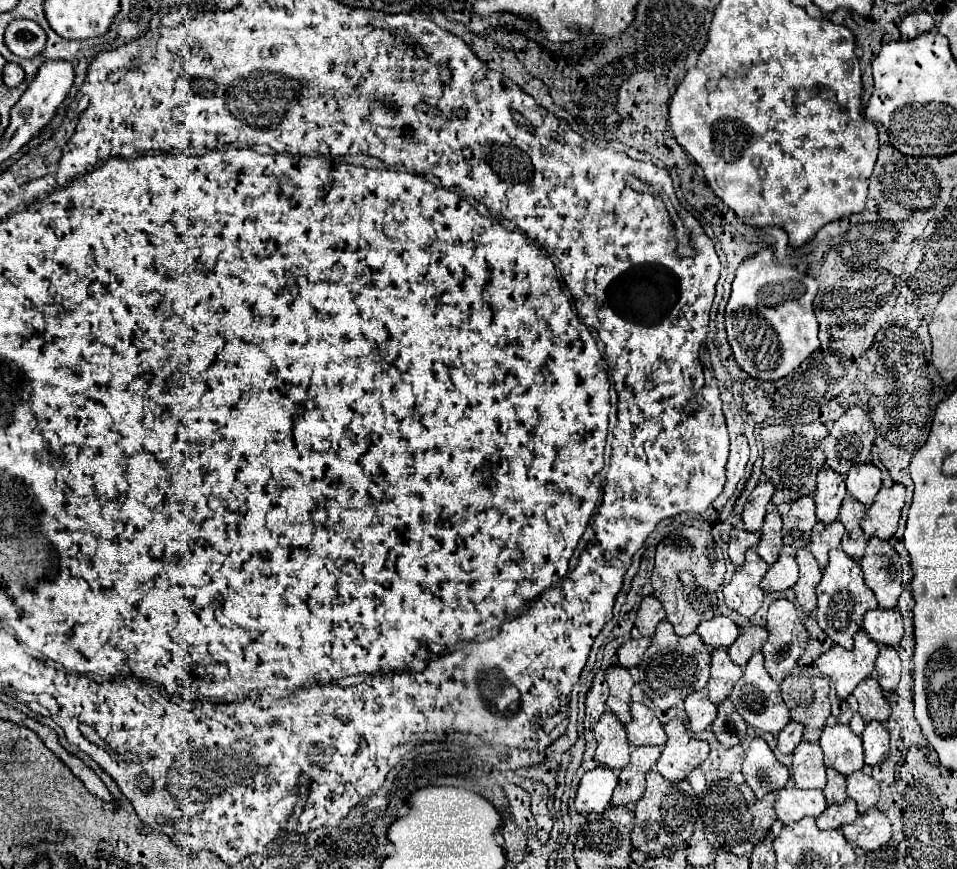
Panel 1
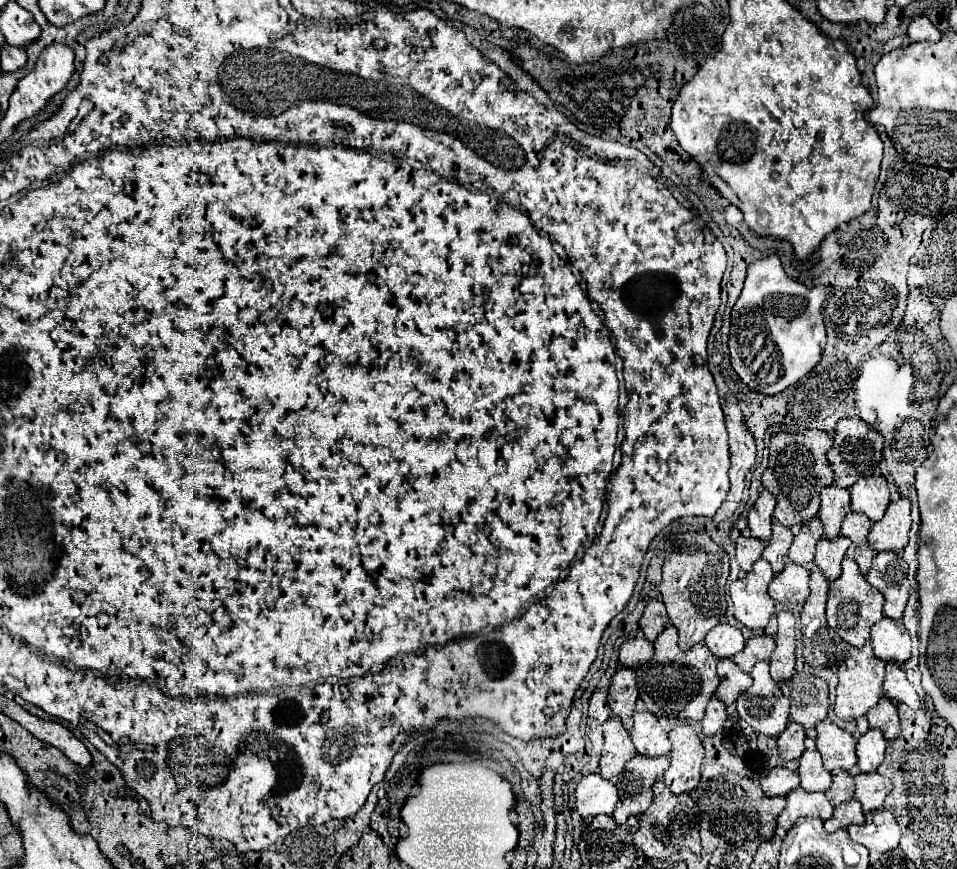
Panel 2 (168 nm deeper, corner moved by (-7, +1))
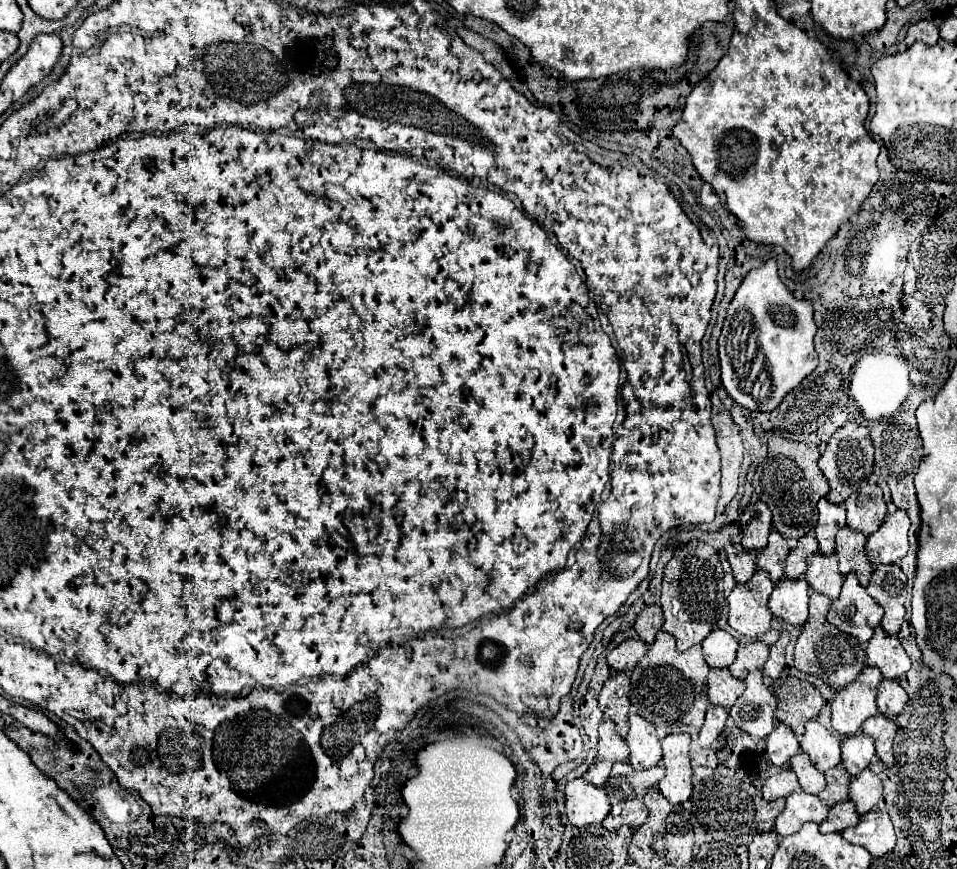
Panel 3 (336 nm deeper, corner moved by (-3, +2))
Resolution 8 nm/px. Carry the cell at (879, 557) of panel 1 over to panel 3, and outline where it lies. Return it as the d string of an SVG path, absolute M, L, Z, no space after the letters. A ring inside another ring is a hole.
M899 565L877 567L867 585L867 593L885 611L881 627L889 635L897 635L905 621L905 597L907 597L905 585L907 585L907 577L899 569Z

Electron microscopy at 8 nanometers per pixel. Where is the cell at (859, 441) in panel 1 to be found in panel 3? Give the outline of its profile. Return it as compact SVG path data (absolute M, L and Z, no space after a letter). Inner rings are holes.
M845 423L839 431L835 431L827 443L825 453L819 459L819 469L831 485L831 491L827 495L831 503L843 503L851 493L867 485L873 473L873 445L871 445L869 429L859 423Z

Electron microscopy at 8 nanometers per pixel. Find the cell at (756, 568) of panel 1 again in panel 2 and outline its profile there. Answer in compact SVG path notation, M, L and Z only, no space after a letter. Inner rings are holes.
M759 558L753 564L753 570L743 578L737 578L731 584L731 600L733 600L733 614L737 622L747 628L765 628L773 610L775 602L767 594L767 586L773 580L771 566Z

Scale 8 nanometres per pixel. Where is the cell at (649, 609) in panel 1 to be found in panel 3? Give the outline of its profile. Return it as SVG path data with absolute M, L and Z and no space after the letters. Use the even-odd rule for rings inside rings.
M651 605L651 607L645 607L637 619L635 619L635 625L633 629L639 633L639 637L651 645L655 641L655 635L659 631L663 631L663 611L659 605Z

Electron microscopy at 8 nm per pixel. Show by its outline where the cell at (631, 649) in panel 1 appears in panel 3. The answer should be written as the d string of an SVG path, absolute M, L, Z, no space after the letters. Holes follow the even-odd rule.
M625 639L607 655L607 665L615 671L631 673L645 653L647 653L647 643L643 643L641 639Z

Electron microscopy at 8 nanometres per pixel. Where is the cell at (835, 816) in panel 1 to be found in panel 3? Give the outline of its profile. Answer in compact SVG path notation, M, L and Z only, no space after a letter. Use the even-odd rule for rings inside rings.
M841 801L835 803L829 809L829 817L819 825L821 833L835 833L835 831L843 831L847 827L855 827L859 823L859 815L855 813L855 803L849 801Z

